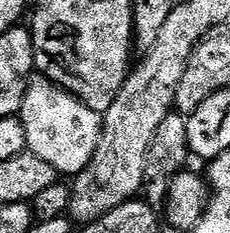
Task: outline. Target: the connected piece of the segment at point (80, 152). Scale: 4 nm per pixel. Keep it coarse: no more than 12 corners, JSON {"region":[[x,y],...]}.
{"region":[[42,76],[17,117],[26,149],[60,175],[97,153],[100,115]]}

